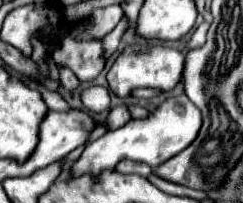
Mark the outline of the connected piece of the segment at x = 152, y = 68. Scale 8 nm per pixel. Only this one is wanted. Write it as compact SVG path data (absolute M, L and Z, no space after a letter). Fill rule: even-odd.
M131 44L127 52L121 52L107 74L109 90L119 98L129 98L135 88L159 88L163 92L173 90L183 76L185 50L179 52L169 46L147 46L147 52L139 52L141 44Z

